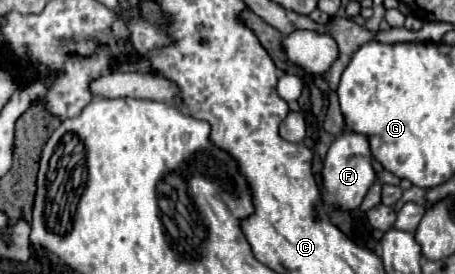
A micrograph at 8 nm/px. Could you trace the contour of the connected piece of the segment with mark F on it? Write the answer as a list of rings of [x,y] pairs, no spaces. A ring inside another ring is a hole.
[[[345,130],[329,148],[325,162],[323,162],[323,188],[325,188],[325,202],[337,204],[343,210],[359,208],[361,200],[365,198],[367,190],[373,186],[377,174],[371,164],[373,156],[369,150],[369,140],[365,134]]]

